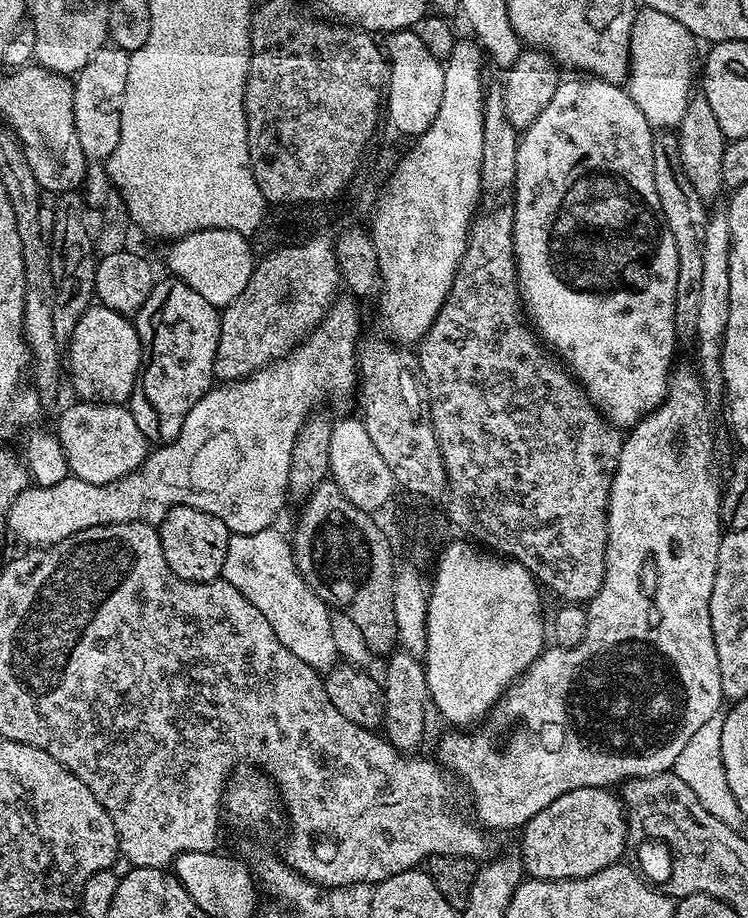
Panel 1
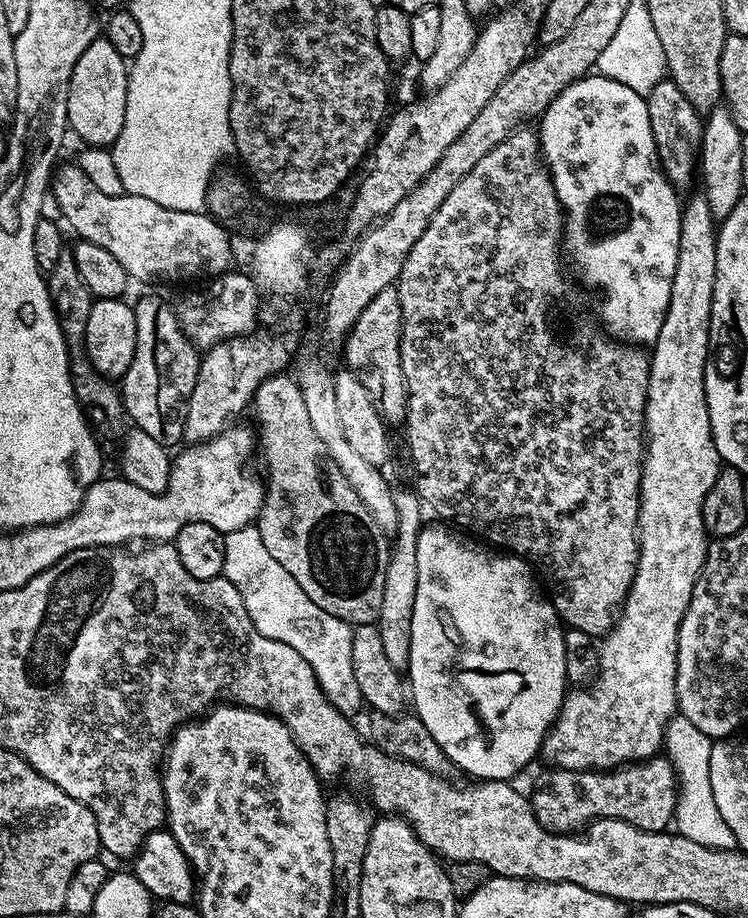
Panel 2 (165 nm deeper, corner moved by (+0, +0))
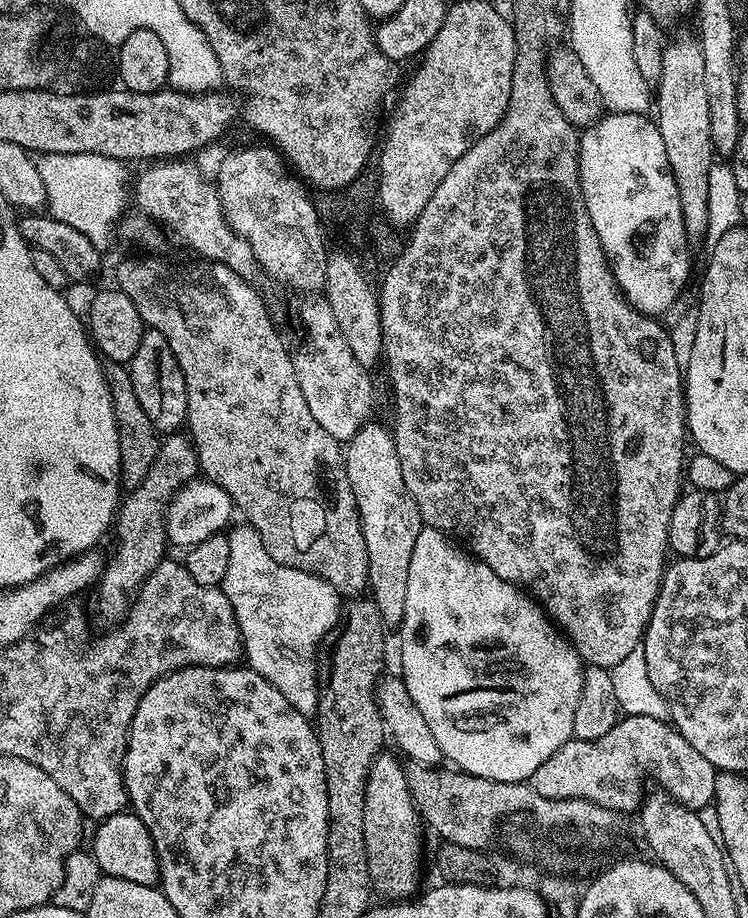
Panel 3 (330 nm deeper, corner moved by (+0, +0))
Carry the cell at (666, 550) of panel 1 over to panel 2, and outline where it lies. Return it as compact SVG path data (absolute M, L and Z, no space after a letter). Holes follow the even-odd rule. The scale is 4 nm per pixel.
M696 194L689 200L683 201L680 210L680 237L678 238L678 266L674 270L674 282L670 282L670 306L666 310L666 318L662 322L662 330L658 330L656 343L650 348L650 363L648 366L648 397L646 398L646 410L644 411L644 431L646 443L644 446L644 462L640 469L640 509L638 510L638 539L640 541L640 557L636 559L636 573L632 579L632 585L628 596L612 625L612 629L599 641L600 670L596 673L594 683L590 690L584 686L576 686L565 695L560 714L557 716L552 728L546 734L542 749L543 759L549 760L549 765L566 770L615 770L625 764L649 760L657 755L664 747L664 731L666 726L677 715L676 706L676 643L678 642L678 630L682 618L686 614L686 606L690 606L692 591L696 585L696 579L700 577L700 571L704 565L704 559L708 553L710 537L704 529L702 518L702 506L704 496L710 494L710 486L714 486L714 478L718 478L722 467L722 461L718 450L714 446L714 438L710 430L710 410L706 406L706 386L704 385L704 367L708 361L708 331L710 330L710 310L714 298L714 278L716 277L716 233L718 222L710 214L710 206L703 194Z

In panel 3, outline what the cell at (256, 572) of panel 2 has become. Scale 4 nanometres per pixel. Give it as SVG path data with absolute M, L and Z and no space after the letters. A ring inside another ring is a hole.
M240 522L234 528L227 533L230 563L222 587L238 622L242 656L247 667L262 674L262 678L266 678L266 682L274 686L278 684L280 666L288 666L288 660L284 660L284 630L288 630L288 614L292 614L292 620L294 616L298 616L296 620L306 622L308 618L308 622L314 622L308 626L314 628L310 632L314 632L314 642L317 642L316 632L318 638L324 638L341 619L342 597L334 590L334 586L330 586L322 578L301 568L291 568L274 562L266 546L262 546L258 530L254 530L246 522Z

